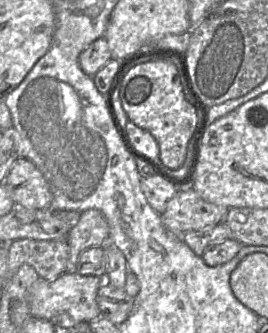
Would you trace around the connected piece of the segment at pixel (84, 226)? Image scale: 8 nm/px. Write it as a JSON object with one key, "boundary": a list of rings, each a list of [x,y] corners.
{"boundary":[[[89,209],[81,213],[78,223],[66,237],[70,249],[67,272],[74,271],[81,254],[89,248],[100,247],[109,241],[110,228],[103,213]]]}

